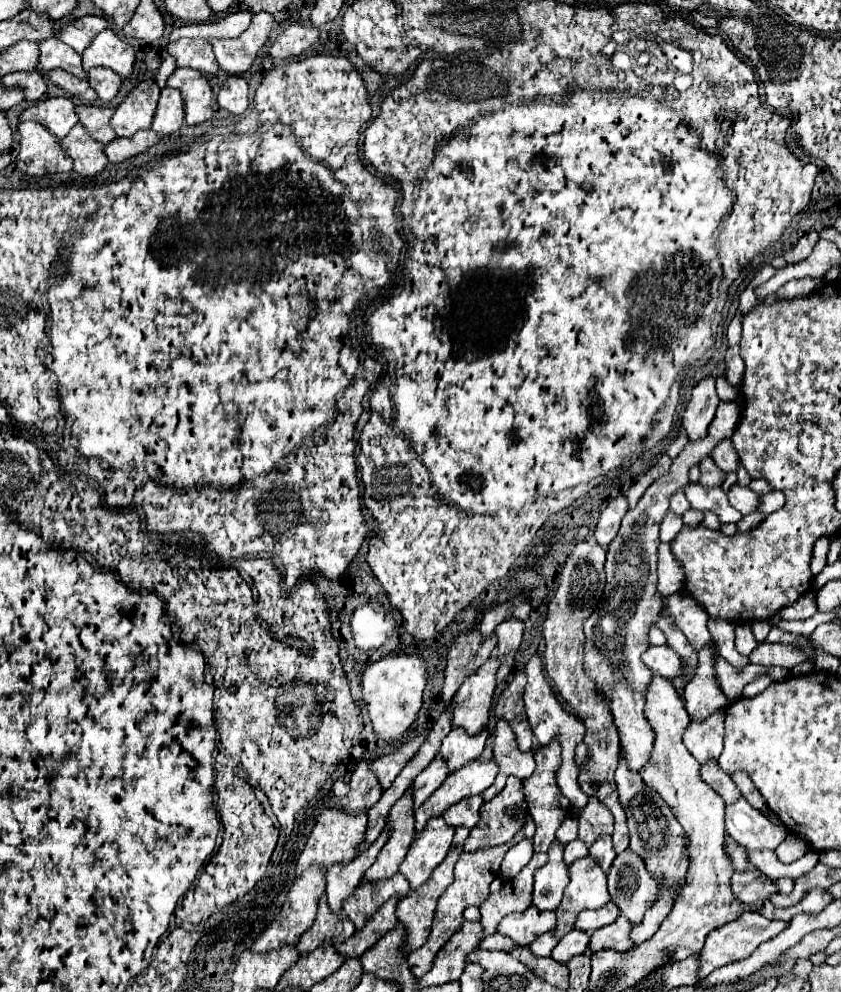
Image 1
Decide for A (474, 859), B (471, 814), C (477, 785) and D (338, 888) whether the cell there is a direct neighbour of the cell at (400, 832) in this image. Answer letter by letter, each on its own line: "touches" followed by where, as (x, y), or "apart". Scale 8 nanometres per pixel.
A: apart
B: apart
C: touches (414, 822)
D: touches (378, 853)

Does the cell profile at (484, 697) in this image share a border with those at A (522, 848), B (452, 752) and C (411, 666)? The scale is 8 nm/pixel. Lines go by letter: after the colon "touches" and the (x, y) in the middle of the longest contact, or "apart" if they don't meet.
A: apart
B: touches (468, 732)
C: apart

